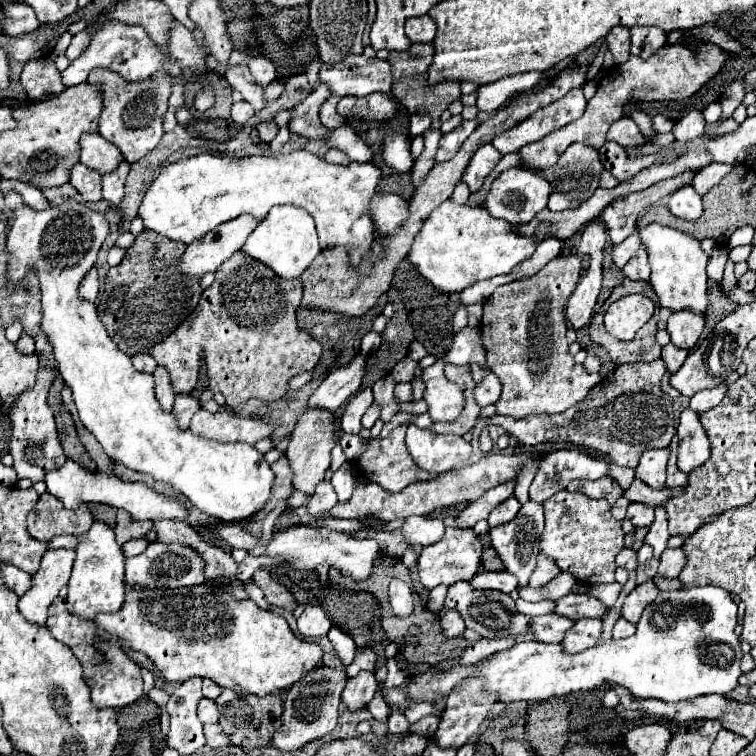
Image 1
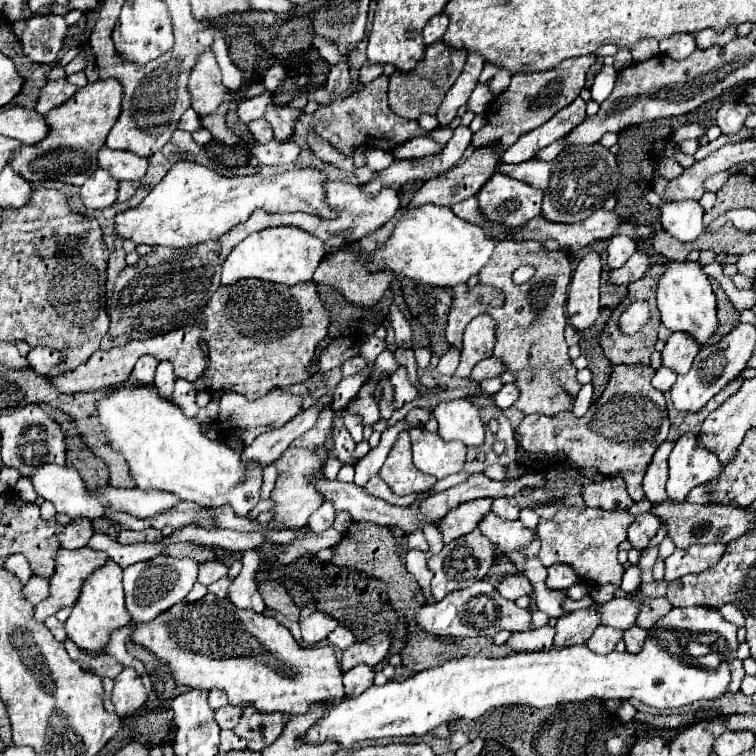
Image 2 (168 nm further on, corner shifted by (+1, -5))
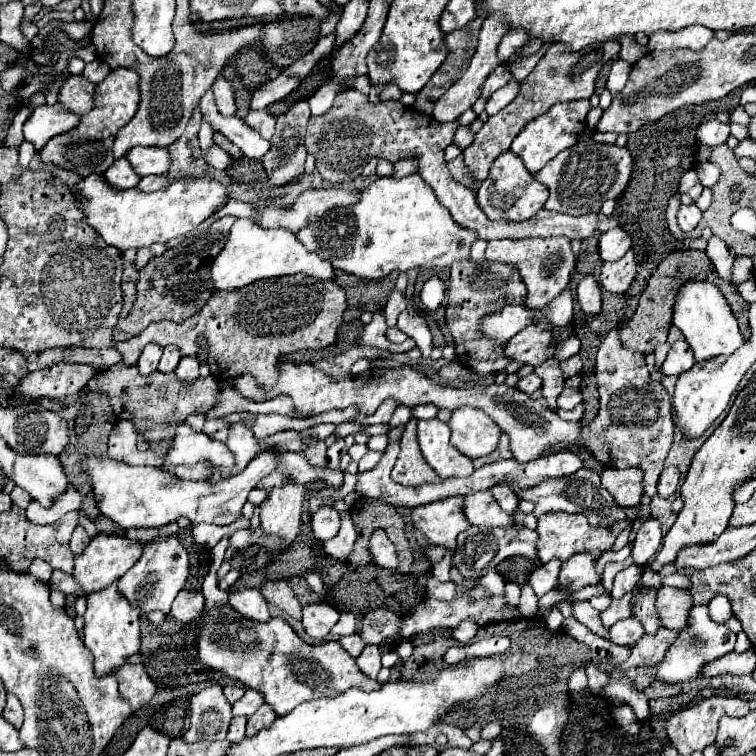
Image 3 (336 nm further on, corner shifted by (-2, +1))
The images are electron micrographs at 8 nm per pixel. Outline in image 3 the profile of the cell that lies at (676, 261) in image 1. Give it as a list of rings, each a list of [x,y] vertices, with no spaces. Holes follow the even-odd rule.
[[[685,281],[679,287],[675,305],[673,305],[673,325],[681,329],[697,361],[703,361],[715,355],[729,355],[745,341],[723,293],[719,291],[717,285],[709,281]]]

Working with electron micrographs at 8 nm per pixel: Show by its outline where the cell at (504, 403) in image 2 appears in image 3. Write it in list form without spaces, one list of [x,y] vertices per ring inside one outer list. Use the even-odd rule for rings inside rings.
[[[531,373],[531,377],[525,377],[525,379],[521,379],[517,383],[517,389],[523,391],[523,393],[527,393],[527,395],[531,395],[533,391],[537,391],[539,387],[541,387],[541,379],[535,373]]]

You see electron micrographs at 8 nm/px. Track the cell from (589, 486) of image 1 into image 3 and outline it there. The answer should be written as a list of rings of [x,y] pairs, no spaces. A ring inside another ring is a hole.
[[[605,469],[601,485],[615,497],[621,507],[637,507],[643,495],[643,471],[639,469]]]

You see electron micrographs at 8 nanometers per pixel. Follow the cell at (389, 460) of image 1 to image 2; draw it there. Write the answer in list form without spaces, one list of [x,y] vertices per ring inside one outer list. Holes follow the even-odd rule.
[[[402,431],[398,435],[392,451],[388,453],[386,463],[380,469],[380,475],[396,495],[410,495],[410,493],[428,491],[436,483],[436,479],[432,479],[430,475],[424,475],[422,471],[418,471],[414,467],[412,455],[410,455],[408,431]]]

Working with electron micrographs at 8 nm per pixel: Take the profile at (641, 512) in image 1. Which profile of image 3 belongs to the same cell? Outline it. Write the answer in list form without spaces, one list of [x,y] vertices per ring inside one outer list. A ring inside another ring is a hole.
[[[649,517],[641,523],[641,527],[635,533],[633,541],[633,561],[635,565],[647,565],[649,559],[659,551],[661,547],[661,529],[659,529],[659,519]]]

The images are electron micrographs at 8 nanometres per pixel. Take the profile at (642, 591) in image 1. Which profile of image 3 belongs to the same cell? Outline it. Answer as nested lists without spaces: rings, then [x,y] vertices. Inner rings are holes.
[[[661,587],[657,593],[655,609],[663,627],[681,629],[687,623],[687,613],[691,605],[693,601],[687,591],[677,589],[677,587]]]

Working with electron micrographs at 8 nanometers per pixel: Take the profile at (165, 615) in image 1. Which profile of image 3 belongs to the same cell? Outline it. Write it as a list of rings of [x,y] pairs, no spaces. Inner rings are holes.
[[[227,603],[205,609],[189,623],[167,617],[157,631],[159,635],[193,635],[197,657],[203,665],[263,693],[265,703],[269,703],[277,715],[291,713],[307,699],[333,697],[351,687],[363,691],[379,689],[379,683],[365,677],[355,665],[355,659],[351,659],[337,641],[307,645],[283,617],[273,617],[265,623],[247,621],[247,617],[239,617]]]

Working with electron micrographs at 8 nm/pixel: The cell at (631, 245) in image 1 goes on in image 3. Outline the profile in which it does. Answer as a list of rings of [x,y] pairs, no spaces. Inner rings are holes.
[[[621,227],[605,231],[599,237],[599,255],[603,261],[617,261],[619,257],[623,257],[629,249],[631,249],[633,241],[629,237],[629,233]]]

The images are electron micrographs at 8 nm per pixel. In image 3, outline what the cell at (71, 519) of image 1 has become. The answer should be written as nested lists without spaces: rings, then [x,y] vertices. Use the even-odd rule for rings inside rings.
[[[81,525],[75,527],[73,537],[71,537],[71,551],[73,551],[73,553],[81,553],[81,551],[85,549],[87,543],[89,543],[89,535],[87,535],[87,531],[85,531]]]

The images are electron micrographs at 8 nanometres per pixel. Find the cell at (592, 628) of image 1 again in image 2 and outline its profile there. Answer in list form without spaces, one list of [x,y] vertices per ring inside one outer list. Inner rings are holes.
[[[602,625],[602,627],[598,627],[598,629],[594,631],[592,639],[588,639],[586,645],[588,645],[592,651],[604,655],[604,653],[610,653],[610,651],[616,649],[616,643],[622,641],[622,635],[624,635],[624,631]]]

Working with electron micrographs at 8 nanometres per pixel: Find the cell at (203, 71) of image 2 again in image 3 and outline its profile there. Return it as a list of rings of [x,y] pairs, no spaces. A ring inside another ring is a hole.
[[[219,73],[219,77],[213,81],[211,85],[213,95],[215,95],[215,103],[221,115],[235,115],[235,99],[233,99],[233,89],[229,85],[229,81],[223,77],[223,73]]]

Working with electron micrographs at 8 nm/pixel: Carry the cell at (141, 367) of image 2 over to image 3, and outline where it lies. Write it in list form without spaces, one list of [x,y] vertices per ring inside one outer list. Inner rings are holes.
[[[147,345],[145,349],[143,349],[143,353],[141,353],[141,357],[139,357],[139,361],[137,361],[137,369],[139,369],[139,373],[143,373],[143,375],[149,375],[149,373],[153,373],[155,369],[157,369],[157,363],[159,363],[159,359],[161,359],[161,347],[159,345]]]

